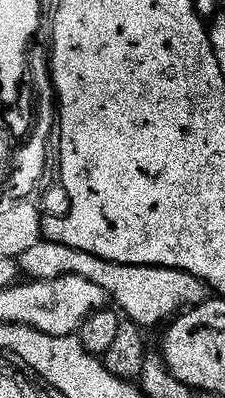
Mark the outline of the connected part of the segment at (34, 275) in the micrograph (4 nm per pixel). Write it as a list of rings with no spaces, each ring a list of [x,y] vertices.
[[[51,241],[38,242],[35,247],[30,247],[24,255],[17,259],[19,270],[23,276],[35,281],[47,281],[48,279],[60,278],[63,275],[78,275],[80,278],[88,279],[96,286],[102,287],[104,291],[116,301],[115,306],[135,325],[140,325],[144,329],[149,329],[166,317],[175,316],[181,309],[194,308],[196,305],[202,305],[209,300],[209,288],[195,276],[188,275],[179,269],[172,268],[152,268],[150,265],[128,265],[116,264],[114,261],[102,260],[98,256],[88,255],[79,249],[64,247],[63,244],[54,244]]]

